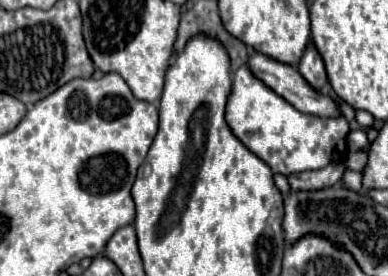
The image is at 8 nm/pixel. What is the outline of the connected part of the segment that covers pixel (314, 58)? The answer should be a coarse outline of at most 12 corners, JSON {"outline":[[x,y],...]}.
{"outline":[[309,43],[297,71],[321,91],[327,85],[323,59]]}

